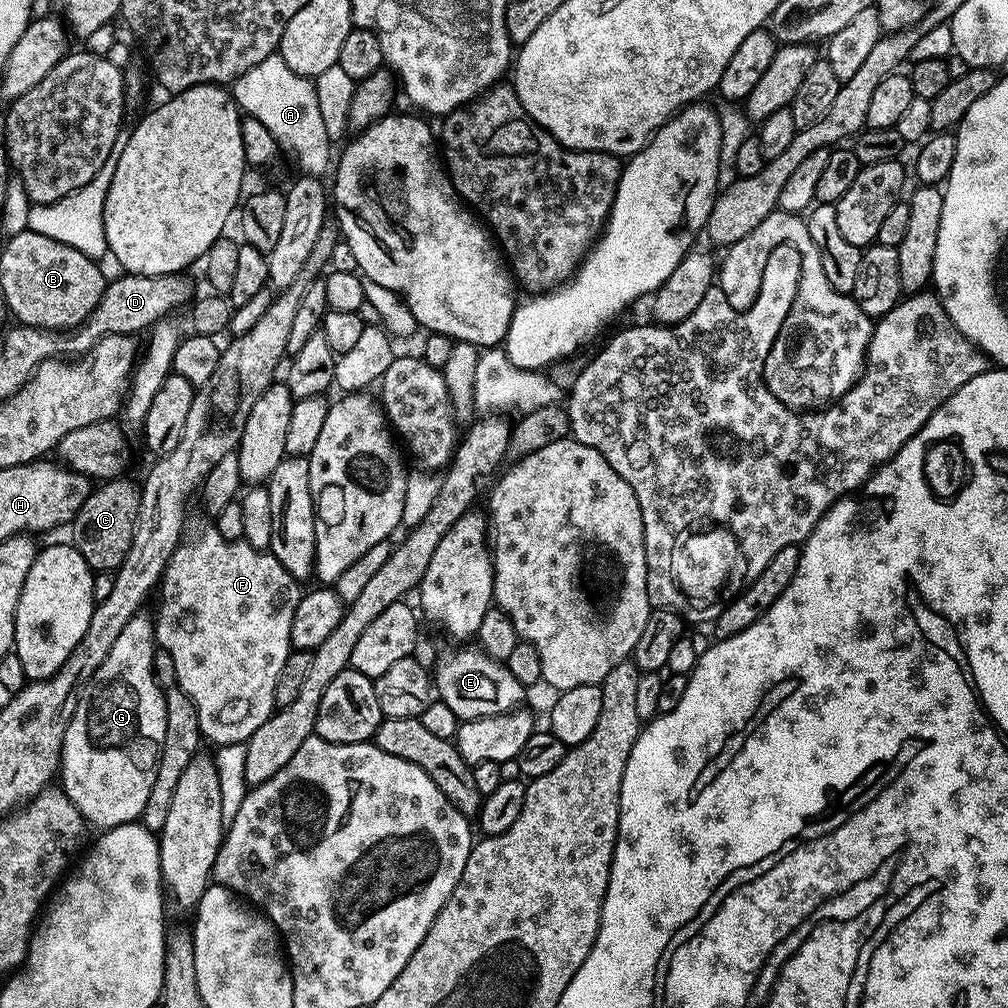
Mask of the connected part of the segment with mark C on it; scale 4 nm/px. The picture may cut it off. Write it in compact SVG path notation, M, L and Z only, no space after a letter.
M115 478L96 486L100 488L93 487L89 491L86 502L82 502L78 514L72 519L71 543L76 545L82 558L86 558L93 573L112 572L119 568L134 542L136 519L140 513L141 489L137 485L135 488L126 479Z

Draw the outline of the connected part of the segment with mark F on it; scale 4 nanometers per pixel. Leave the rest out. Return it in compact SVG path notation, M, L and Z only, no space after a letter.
M212 526L208 528L208 532L204 532L200 536L200 541L197 542L193 548L187 548L187 546L181 546L177 548L175 556L172 557L168 562L168 567L165 568L162 577L162 589L164 588L164 593L161 594L160 600L160 613L155 613L154 623L156 625L156 643L161 649L164 648L168 651L168 656L172 659L172 665L170 665L171 671L174 673L174 678L182 686L184 693L192 699L194 706L198 710L198 722L200 723L200 731L205 737L208 736L213 740L213 745L219 746L222 744L244 744L246 741L252 737L254 730L258 730L258 726L262 726L262 722L266 722L272 713L277 711L276 699L274 698L274 686L278 686L278 674L282 674L282 666L286 666L286 658L288 653L293 649L292 639L290 638L290 622L294 620L294 610L298 610L298 602L300 601L302 595L301 585L293 576L282 566L282 562L278 562L278 558L274 558L270 554L265 554L259 548L251 548L248 543L244 541L243 538L239 540L224 540L222 534L218 534L216 527Z

